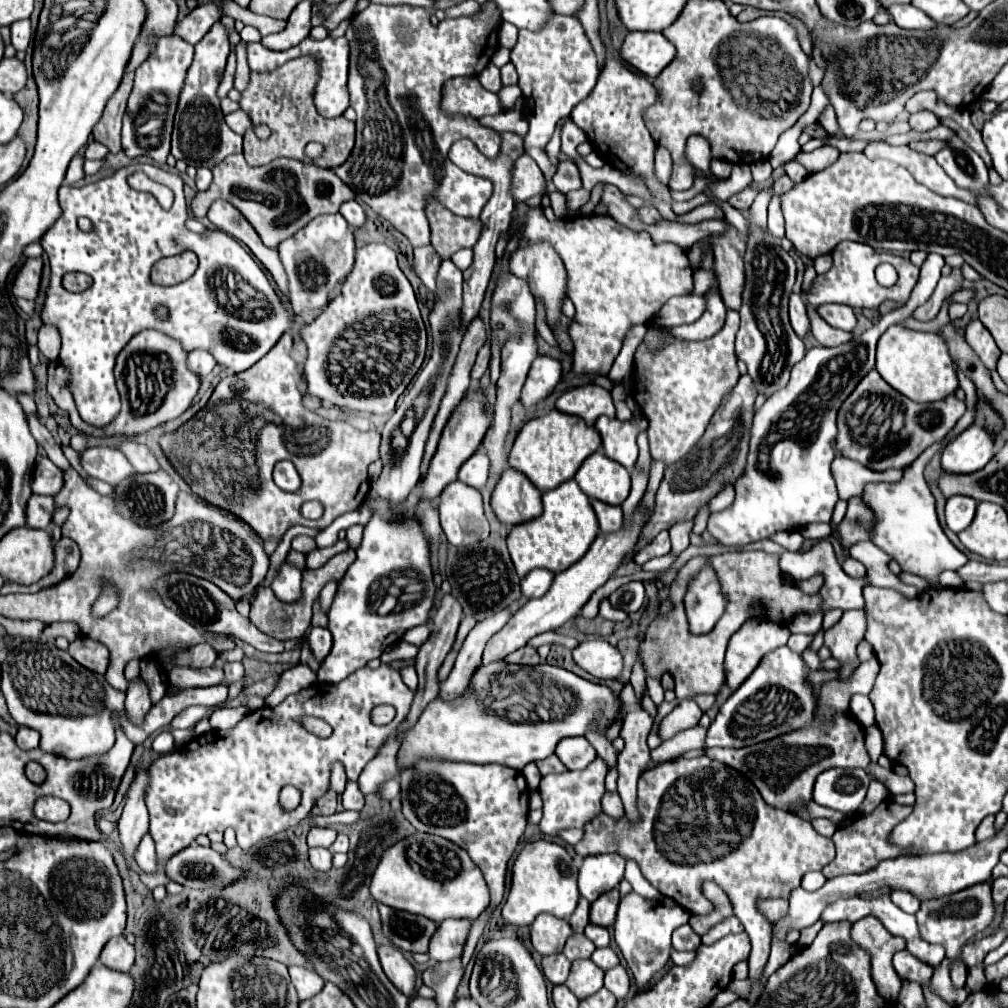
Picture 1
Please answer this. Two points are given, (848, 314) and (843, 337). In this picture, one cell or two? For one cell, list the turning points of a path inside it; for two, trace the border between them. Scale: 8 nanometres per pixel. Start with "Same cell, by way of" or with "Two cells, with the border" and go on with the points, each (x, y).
Two cells, with the border (817, 309), (818, 314), (830, 326), (846, 332), (852, 332)

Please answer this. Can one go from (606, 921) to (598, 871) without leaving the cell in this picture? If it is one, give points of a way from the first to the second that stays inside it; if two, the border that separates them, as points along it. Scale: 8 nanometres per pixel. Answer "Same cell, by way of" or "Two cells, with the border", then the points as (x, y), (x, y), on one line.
Two cells, with the border (591, 903), (594, 902), (594, 900), (597, 900), (602, 894), (608, 893), (610, 890), (613, 890), (615, 887), (618, 887)

